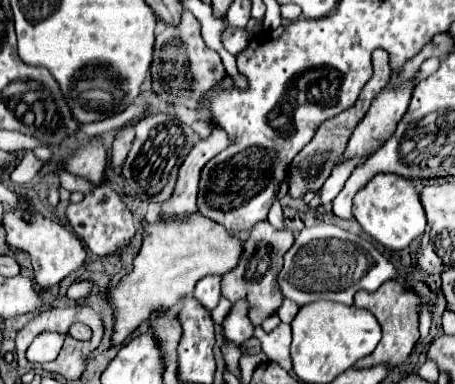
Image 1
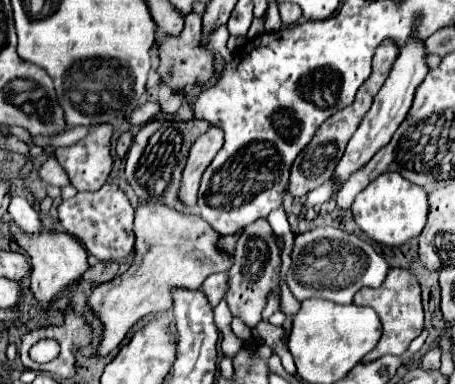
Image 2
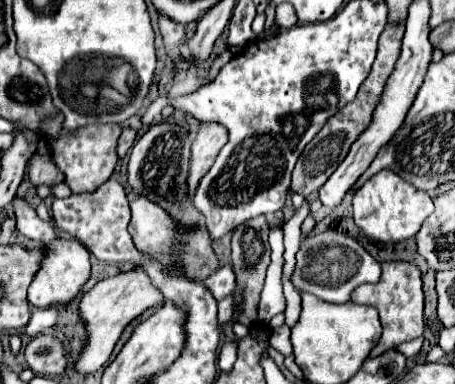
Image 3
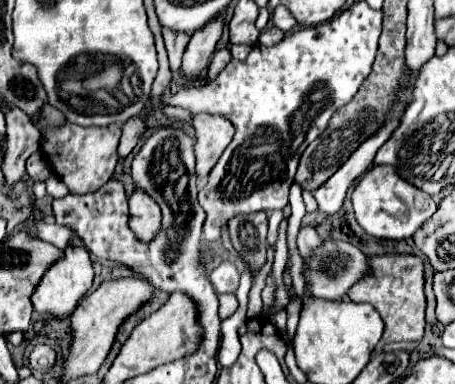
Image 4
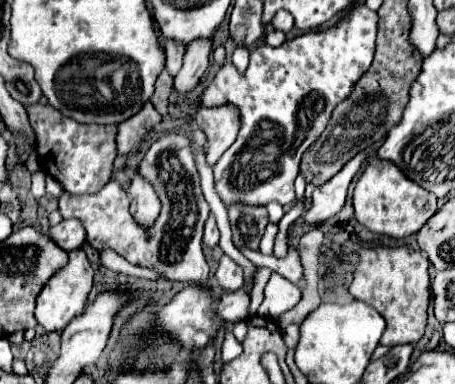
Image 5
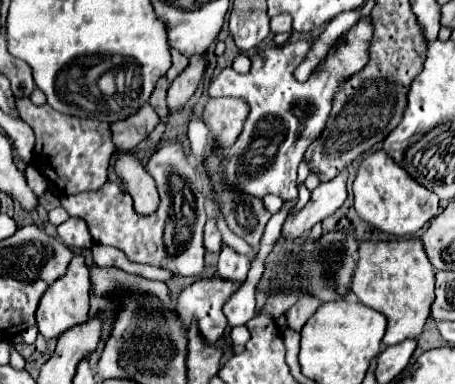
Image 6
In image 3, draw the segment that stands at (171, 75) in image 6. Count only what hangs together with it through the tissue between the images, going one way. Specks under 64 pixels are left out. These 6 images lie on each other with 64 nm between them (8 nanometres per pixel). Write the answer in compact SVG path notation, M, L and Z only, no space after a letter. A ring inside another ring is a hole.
M158 14L158 26L160 26L160 32L162 32L162 38L164 38L168 54L172 58L178 58L186 26L176 22L176 20L172 20L172 18L168 18L166 14Z

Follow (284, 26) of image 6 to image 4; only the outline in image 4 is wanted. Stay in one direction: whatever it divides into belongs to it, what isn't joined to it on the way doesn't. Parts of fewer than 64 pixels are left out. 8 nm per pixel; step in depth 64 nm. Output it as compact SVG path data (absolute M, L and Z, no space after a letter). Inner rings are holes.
M278 6L278 8L274 10L272 22L274 22L274 26L278 26L278 28L284 30L284 32L290 32L290 30L296 26L294 16L292 16L292 14L288 12L288 8L284 8L284 6Z

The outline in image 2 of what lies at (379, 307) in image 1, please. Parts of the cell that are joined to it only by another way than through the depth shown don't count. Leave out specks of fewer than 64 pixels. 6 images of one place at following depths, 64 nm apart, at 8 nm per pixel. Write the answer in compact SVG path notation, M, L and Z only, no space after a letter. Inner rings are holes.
M392 268L390 274L386 276L384 284L376 290L372 288L360 288L354 296L354 304L358 306L370 306L376 310L380 322L382 322L382 338L378 342L378 346L364 356L362 362L374 362L386 354L392 356L402 356L410 342L422 332L424 328L424 312L422 312L422 300L420 300L420 286L416 282L416 278L412 274L408 274L406 270L398 270Z

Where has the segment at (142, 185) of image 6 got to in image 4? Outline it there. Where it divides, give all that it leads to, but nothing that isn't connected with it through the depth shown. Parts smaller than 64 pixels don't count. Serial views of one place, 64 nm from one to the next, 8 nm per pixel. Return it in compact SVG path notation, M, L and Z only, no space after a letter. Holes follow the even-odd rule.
M136 190L130 196L130 228L140 242L150 244L162 228L162 212L158 204L146 194Z

